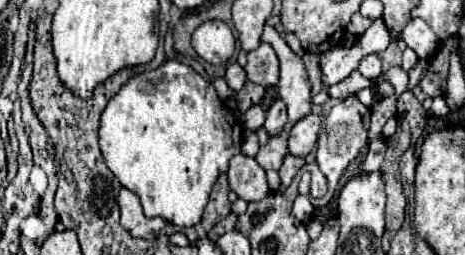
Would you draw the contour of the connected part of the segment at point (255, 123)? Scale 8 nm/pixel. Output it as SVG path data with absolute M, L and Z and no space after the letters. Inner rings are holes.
M253 105L253 107L241 117L241 123L243 123L243 127L249 129L249 131L261 129L263 123L265 123L265 113L263 113L263 109L261 109L259 105Z

